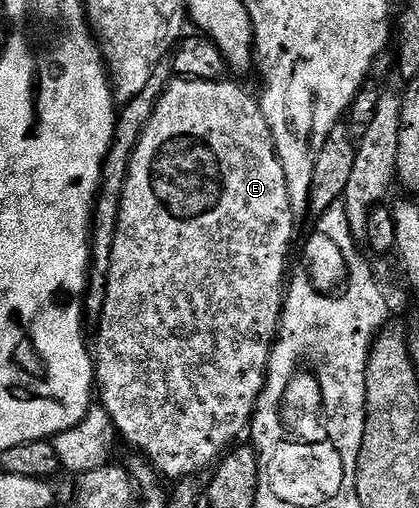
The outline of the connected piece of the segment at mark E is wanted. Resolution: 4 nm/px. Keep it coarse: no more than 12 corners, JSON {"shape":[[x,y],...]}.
{"shape":[[173,79],[94,384],[157,473],[245,435],[296,220],[259,99]]}

